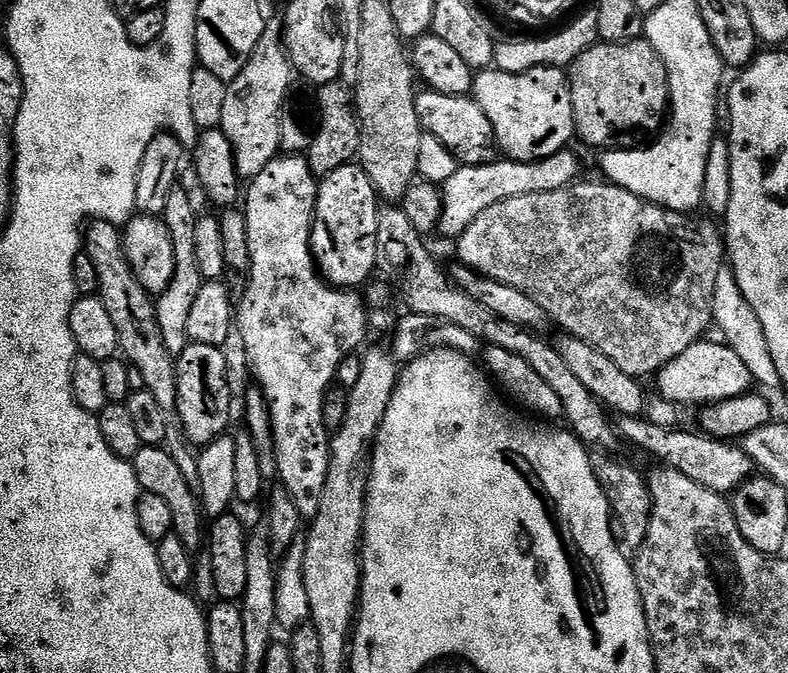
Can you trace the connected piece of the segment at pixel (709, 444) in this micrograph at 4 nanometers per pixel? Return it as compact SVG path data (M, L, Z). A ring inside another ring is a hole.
M617 415L613 419L613 428L616 429L617 437L624 439L640 449L656 456L661 465L678 470L686 475L691 481L716 493L726 496L736 491L736 488L753 475L755 464L745 454L743 447L723 442L715 437L709 437L703 433L692 434L682 428L658 427L649 422L647 418L637 416Z

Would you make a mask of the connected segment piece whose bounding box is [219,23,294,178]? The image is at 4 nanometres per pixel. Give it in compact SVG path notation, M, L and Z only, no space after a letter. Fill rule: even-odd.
M269 23L264 29L260 47L252 53L242 74L238 74L238 78L228 84L226 106L222 106L219 129L233 147L236 171L241 177L251 178L262 174L270 161L281 155L280 124L292 76L294 77L294 69L282 43L281 25Z

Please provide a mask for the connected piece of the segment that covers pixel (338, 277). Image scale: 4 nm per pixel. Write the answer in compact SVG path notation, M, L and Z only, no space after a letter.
M359 163L338 166L319 181L316 189L316 216L312 219L312 256L321 276L345 290L367 285L376 272L378 234L378 193Z

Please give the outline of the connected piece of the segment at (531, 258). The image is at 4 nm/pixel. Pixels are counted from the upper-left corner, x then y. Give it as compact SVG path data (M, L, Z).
M611 182L584 183L569 184L562 190L550 190L546 194L522 194L518 198L498 202L494 206L490 206L490 210L482 210L482 214L478 214L478 218L474 218L474 222L470 222L467 230L455 241L456 252L460 255L459 263L475 272L477 276L485 276L491 280L502 282L514 290L522 290L522 294L534 298L534 302L538 302L538 306L542 306L549 321L557 320L564 327L563 331L567 335L577 336L582 342L602 350L602 354L606 354L606 358L610 358L610 362L622 366L622 370L626 370L626 374L637 378L655 377L661 368L666 367L674 358L678 358L682 354L682 350L697 343L707 333L704 332L707 328L713 327L714 286L718 282L718 274L726 260L725 249L723 247L715 248L708 241L703 226L695 224L692 218L683 212L672 212L668 208L660 208L657 204L638 198Z

